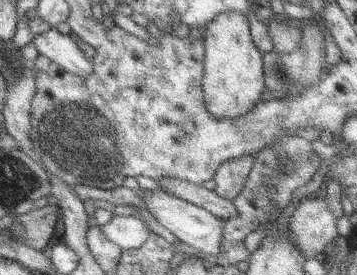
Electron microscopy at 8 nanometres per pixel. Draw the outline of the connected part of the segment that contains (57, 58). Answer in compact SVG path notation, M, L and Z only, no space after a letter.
M55 28L35 34L30 43L35 45L39 56L49 58L73 75L87 76L93 72L91 61L86 59L85 53L77 45L76 39L59 33Z

